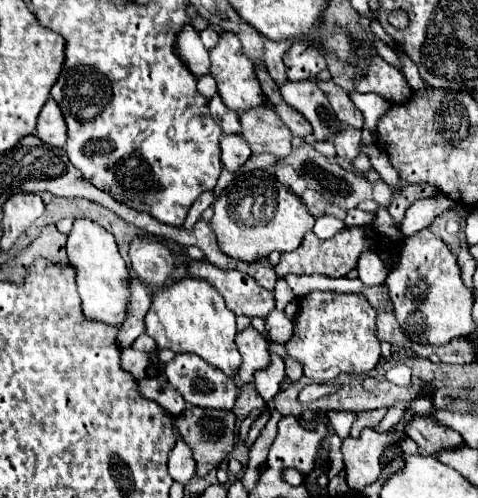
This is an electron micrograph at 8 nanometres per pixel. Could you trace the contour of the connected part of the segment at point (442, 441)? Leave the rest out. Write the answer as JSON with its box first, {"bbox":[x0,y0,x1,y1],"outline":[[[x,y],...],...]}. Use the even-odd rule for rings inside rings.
{"bbox":[404,415,462,455],"outline":[[[412,415],[404,433],[418,443],[422,455],[436,455],[440,449],[456,447],[462,443],[460,433],[436,423],[430,415]]]}

